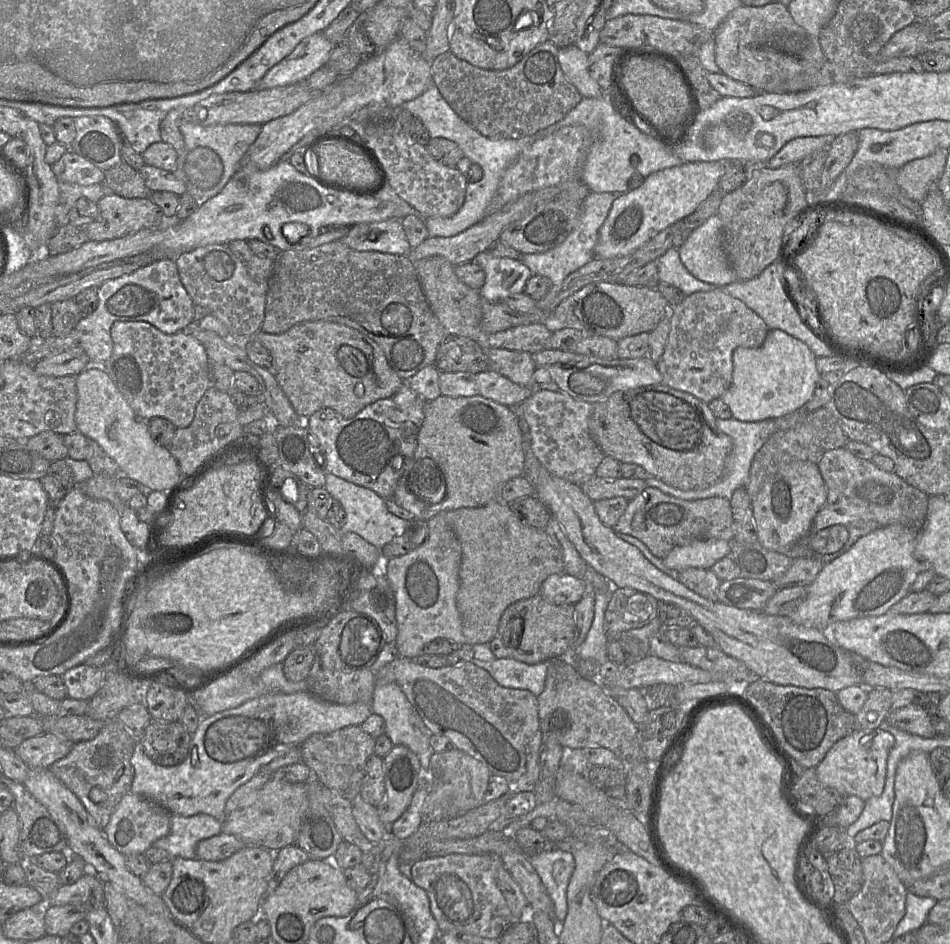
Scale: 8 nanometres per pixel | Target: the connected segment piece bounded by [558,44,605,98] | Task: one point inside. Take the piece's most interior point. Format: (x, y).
(574, 63)

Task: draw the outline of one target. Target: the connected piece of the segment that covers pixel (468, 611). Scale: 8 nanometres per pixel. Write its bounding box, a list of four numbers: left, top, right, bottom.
[444,500,564,644]

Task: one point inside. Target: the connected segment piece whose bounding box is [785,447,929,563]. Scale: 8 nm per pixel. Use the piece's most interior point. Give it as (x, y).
(861, 497)

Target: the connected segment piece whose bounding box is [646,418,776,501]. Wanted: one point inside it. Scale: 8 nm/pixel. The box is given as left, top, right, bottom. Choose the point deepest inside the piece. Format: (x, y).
(748, 437)

